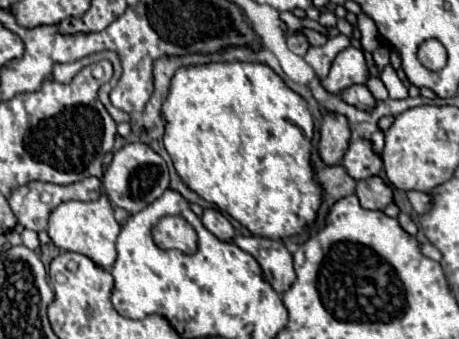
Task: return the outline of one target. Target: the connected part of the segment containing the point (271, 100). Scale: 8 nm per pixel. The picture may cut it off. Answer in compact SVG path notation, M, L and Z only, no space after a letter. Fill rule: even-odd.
M218 61L218 63L206 63L206 65L188 65L188 67L178 67L166 101L162 103L162 117L166 121L164 127L164 147L174 163L176 173L180 179L184 179L184 185L192 191L196 191L204 201L214 203L220 211L228 213L236 221L240 221L250 233L254 235L266 235L270 239L282 239L288 235L296 235L306 229L308 223L314 221L318 205L322 201L322 189L314 183L312 179L312 169L310 169L310 147L312 147L312 135L314 135L314 123L312 115L308 111L306 101L294 93L268 65L264 63L242 63L242 61Z

